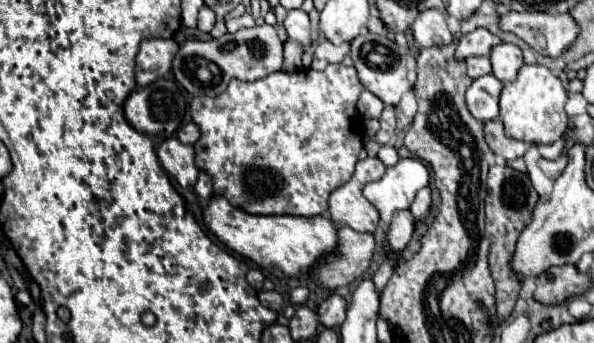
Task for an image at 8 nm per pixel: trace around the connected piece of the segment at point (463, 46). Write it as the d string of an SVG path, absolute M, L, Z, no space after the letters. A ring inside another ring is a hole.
M477 28L469 34L463 34L457 42L457 50L455 50L455 58L457 60L465 60L469 56L487 56L491 46L495 44L495 36L485 30L485 28Z

